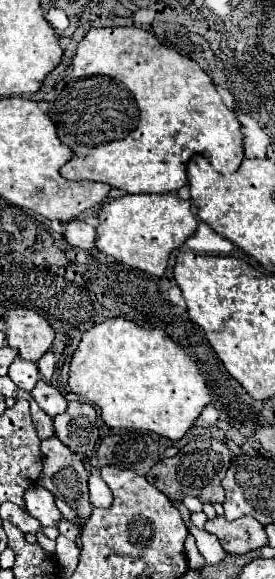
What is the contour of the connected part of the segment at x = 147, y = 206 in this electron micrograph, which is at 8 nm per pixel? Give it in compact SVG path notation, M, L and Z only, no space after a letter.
M137 193L109 199L97 213L97 243L105 255L115 257L133 269L149 275L163 275L169 253L179 249L183 241L195 233L197 217L191 211L191 201L179 199L173 193Z

